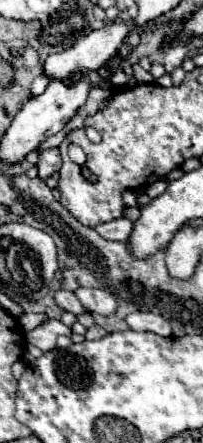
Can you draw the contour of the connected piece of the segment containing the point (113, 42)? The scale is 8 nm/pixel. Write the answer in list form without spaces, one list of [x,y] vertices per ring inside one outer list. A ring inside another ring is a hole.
[[[119,21],[91,31],[71,49],[49,55],[43,63],[43,75],[49,79],[63,79],[63,83],[71,87],[71,83],[75,83],[75,73],[95,71],[95,67],[103,67],[103,63],[107,63],[107,59],[117,53],[129,31],[131,25]]]

